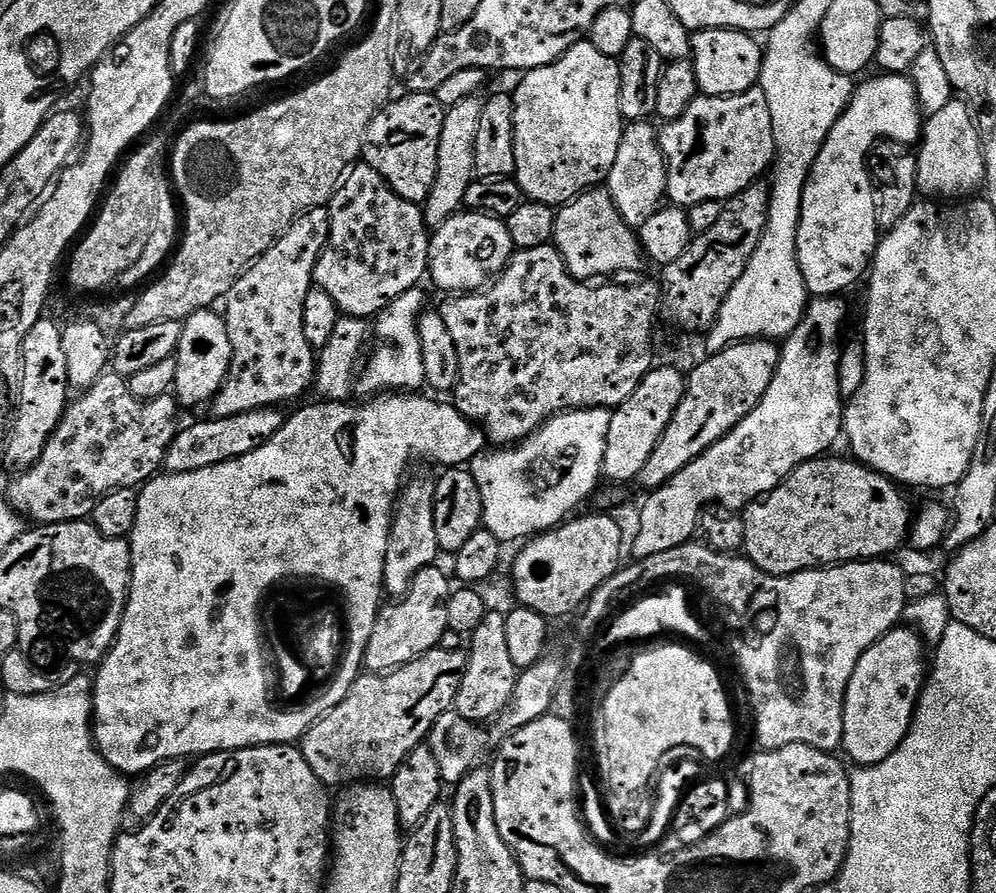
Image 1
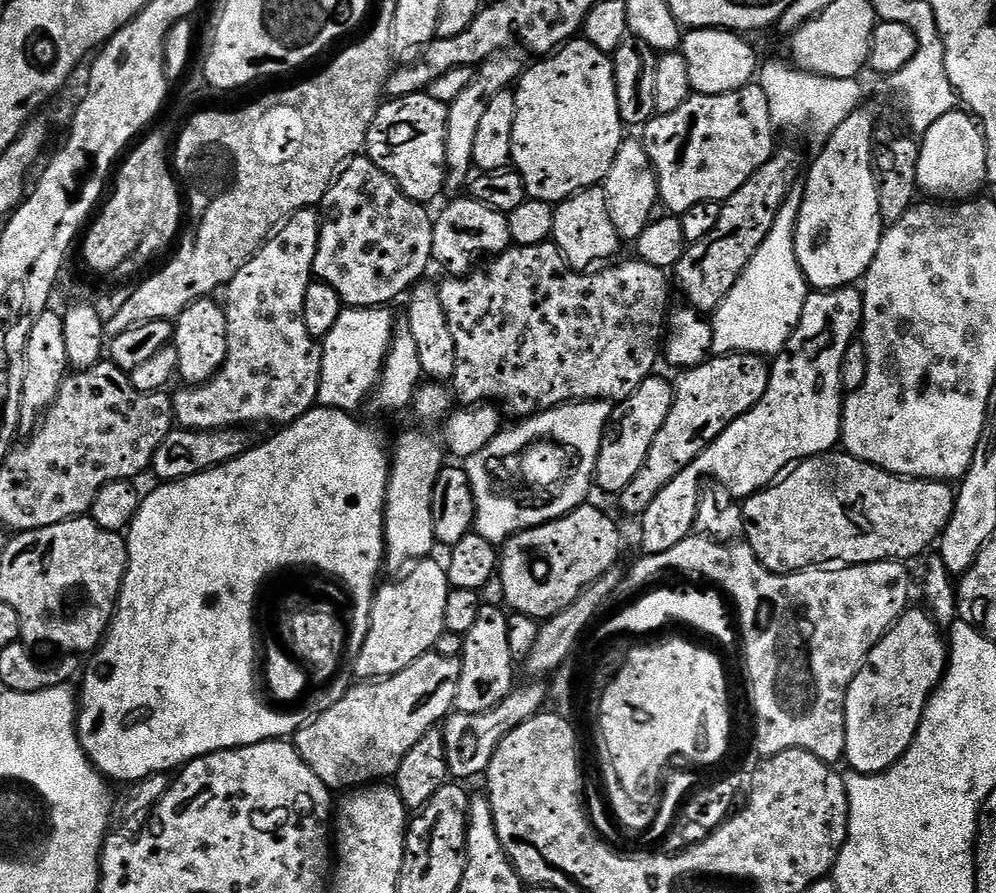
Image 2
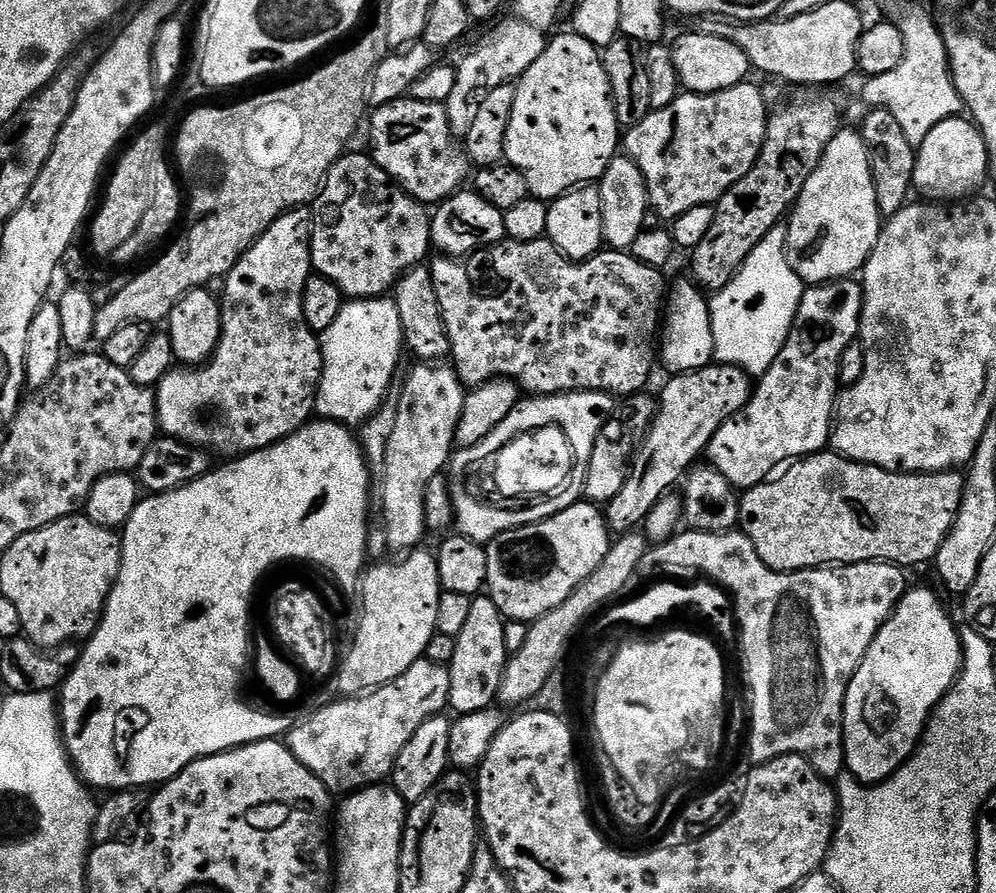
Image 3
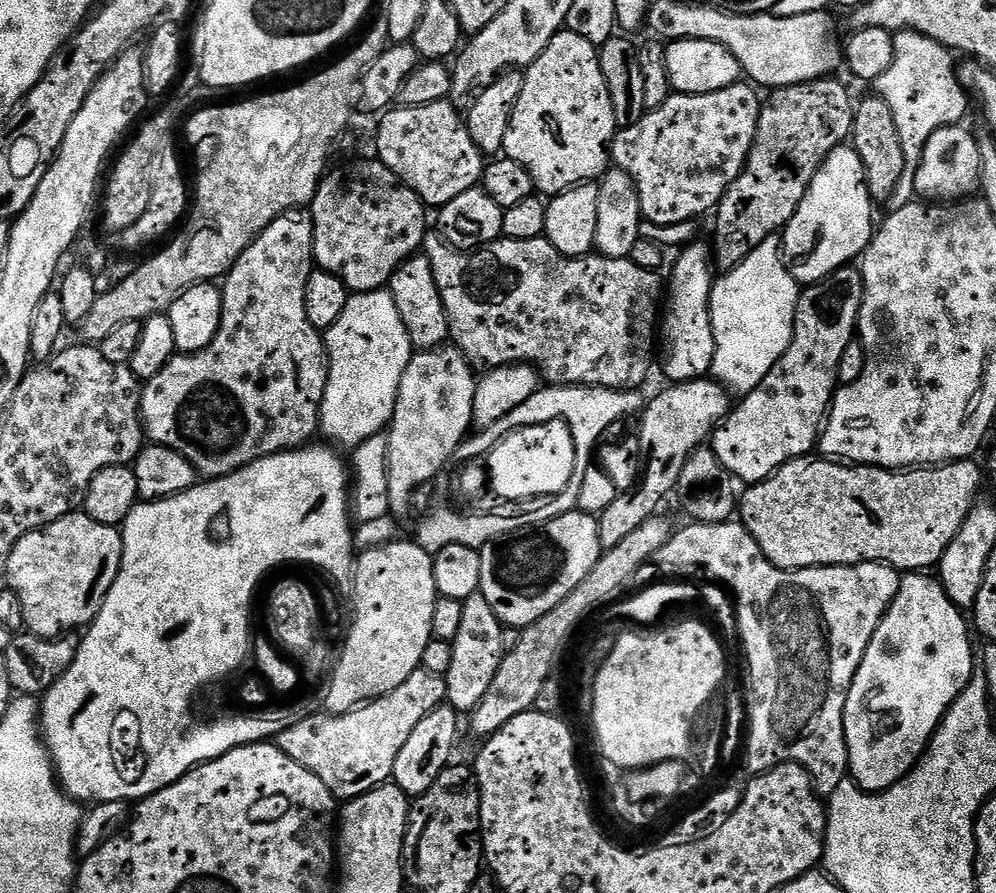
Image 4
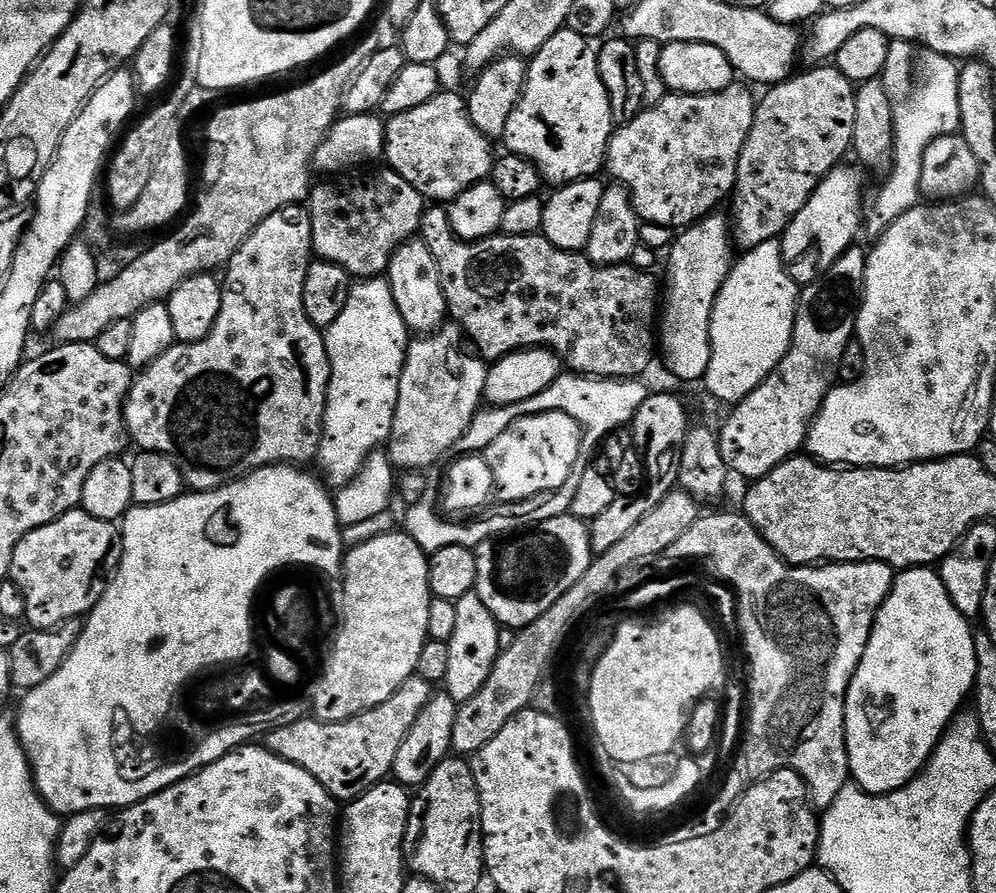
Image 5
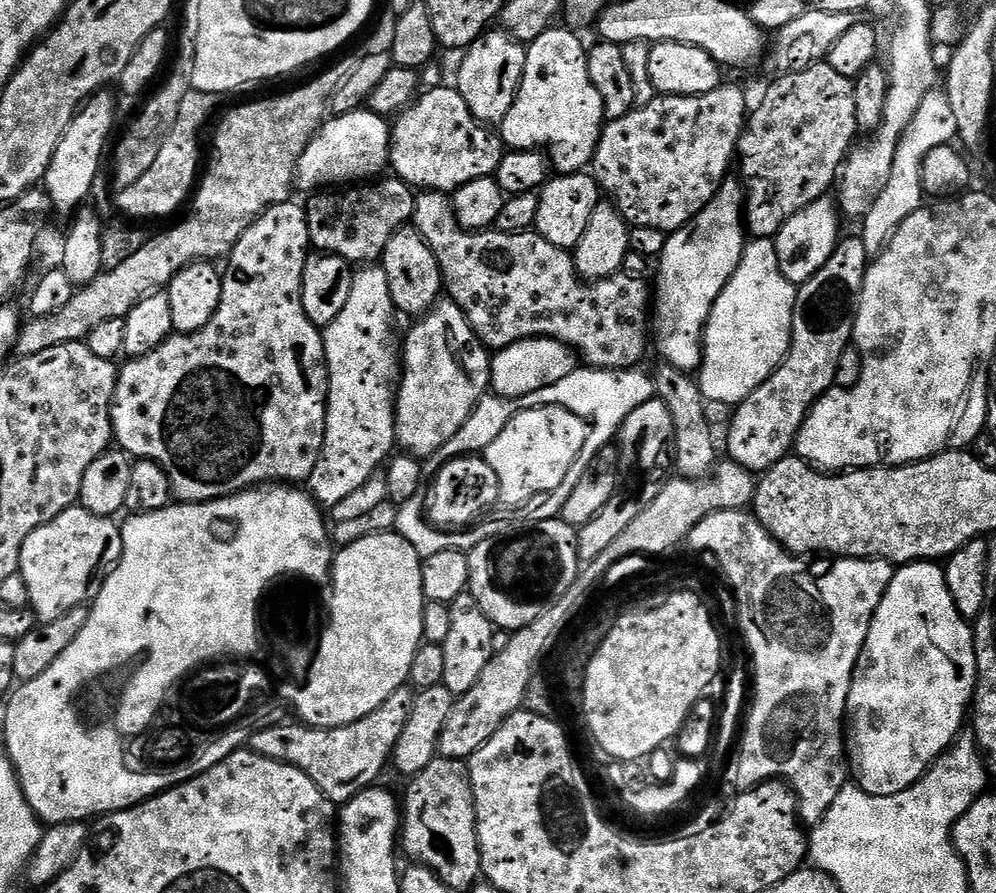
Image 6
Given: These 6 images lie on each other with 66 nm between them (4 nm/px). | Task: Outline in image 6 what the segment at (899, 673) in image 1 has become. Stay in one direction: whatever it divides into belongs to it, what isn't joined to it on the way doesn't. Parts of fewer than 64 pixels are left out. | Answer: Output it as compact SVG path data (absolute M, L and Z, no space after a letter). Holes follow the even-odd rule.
M913 562L897 567L892 573L892 581L870 622L868 637L856 669L852 675L852 685L848 695L848 711L846 713L846 751L850 757L850 772L855 783L866 794L871 796L889 796L898 794L916 783L934 761L956 741L966 724L970 712L972 691L976 685L976 659L974 658L974 642L972 641L973 625L964 619L964 615L954 606L954 598L950 598L950 590L946 586L943 567L936 562Z

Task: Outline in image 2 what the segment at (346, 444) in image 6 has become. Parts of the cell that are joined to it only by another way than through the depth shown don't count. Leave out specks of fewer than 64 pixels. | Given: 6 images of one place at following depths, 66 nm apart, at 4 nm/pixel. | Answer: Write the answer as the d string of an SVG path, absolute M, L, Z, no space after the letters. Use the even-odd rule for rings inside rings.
M345 307L341 312L338 322L334 322L334 330L330 330L330 334L326 334L322 341L320 353L322 354L322 374L320 375L320 385L318 386L318 404L322 408L333 408L334 410L342 410L343 412L352 414L357 410L355 408L363 409L372 391L375 390L376 385L380 383L380 374L384 370L384 360L388 357L388 347L392 345L392 333L394 331L394 323L392 324L392 316L388 313L387 307L382 308L350 308Z

